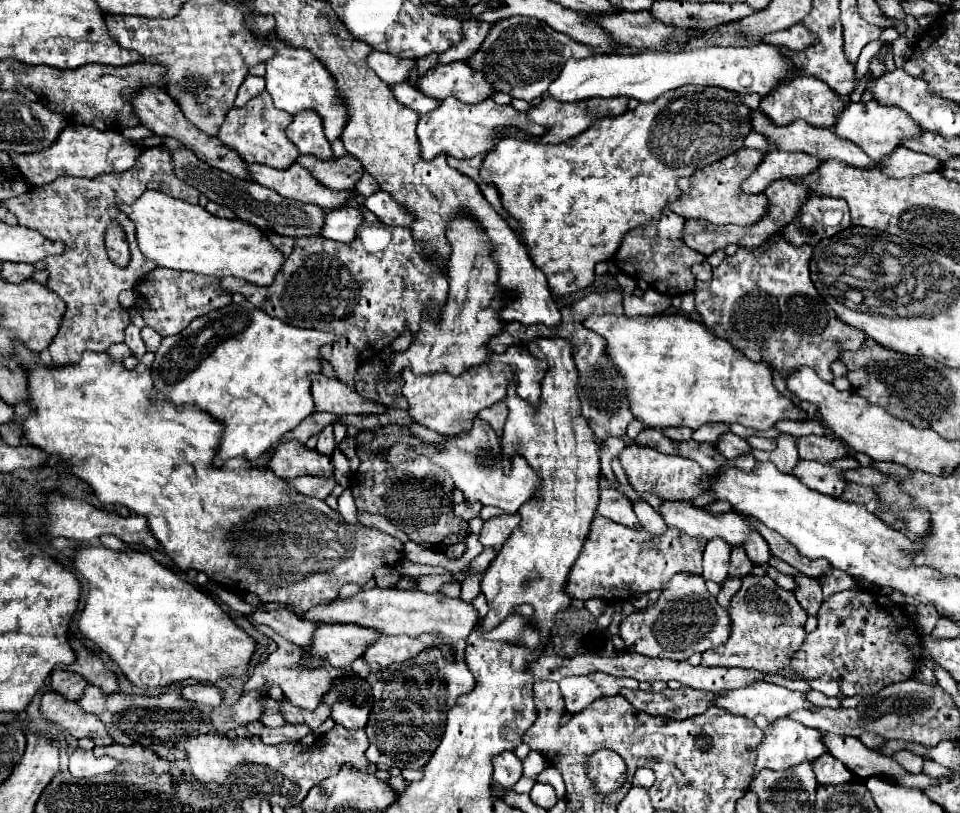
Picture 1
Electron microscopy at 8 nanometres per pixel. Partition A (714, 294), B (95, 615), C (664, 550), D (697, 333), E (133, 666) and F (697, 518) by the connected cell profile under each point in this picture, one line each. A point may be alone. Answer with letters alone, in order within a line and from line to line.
A
B E
C
D
F

